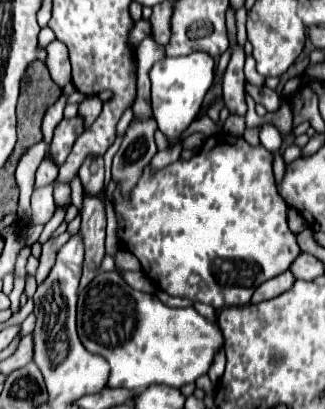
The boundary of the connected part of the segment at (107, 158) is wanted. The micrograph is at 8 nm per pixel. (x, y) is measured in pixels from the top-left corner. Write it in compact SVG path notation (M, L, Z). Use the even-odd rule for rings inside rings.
M118 136L115 139L115 142L113 145L107 150L107 152L104 154L104 167L105 167L105 185L107 186L109 181L111 180L111 166L112 166L112 160L114 155L117 153L117 150L119 150L119 146L123 140L123 136Z

